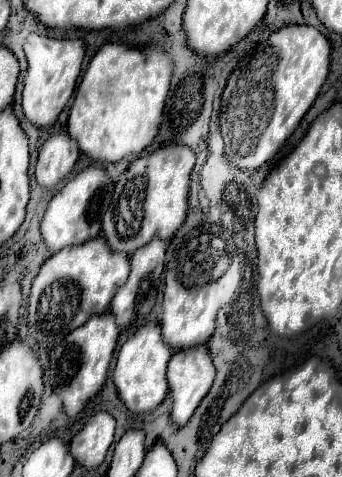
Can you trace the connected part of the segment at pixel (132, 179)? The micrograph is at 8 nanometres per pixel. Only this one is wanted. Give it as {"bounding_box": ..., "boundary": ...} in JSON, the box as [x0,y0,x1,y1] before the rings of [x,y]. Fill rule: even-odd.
{"bounding_box":[103,144,195,252],"boundary":[[[167,144],[145,158],[137,158],[129,164],[127,172],[117,180],[113,188],[111,204],[103,216],[103,236],[111,244],[113,252],[135,252],[151,238],[173,238],[181,228],[187,214],[189,174],[195,164],[195,152],[185,144]]]}

